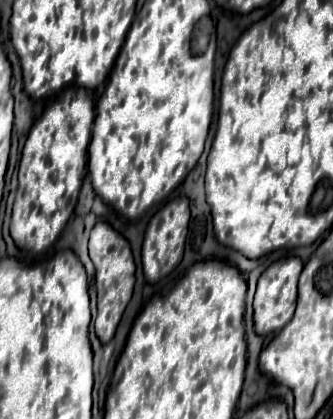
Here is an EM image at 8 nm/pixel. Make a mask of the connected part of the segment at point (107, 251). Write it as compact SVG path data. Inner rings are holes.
M99 222L89 238L89 256L95 264L95 278L97 278L97 318L95 318L95 334L101 340L101 344L107 344L117 330L117 324L131 300L129 288L133 294L135 284L135 262L131 256L129 242L117 234L107 222Z

